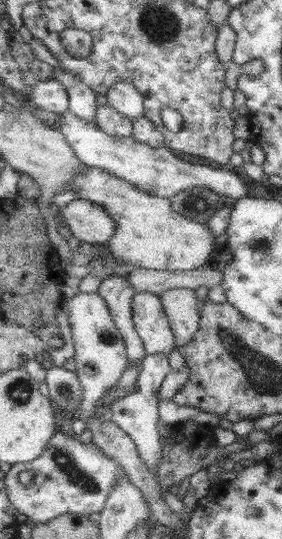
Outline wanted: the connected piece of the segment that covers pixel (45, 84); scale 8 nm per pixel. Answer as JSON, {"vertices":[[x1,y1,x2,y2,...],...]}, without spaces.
{"vertices":[[56,79,40,81,32,89,30,102,38,108,56,114,70,111,70,98,67,88]]}

